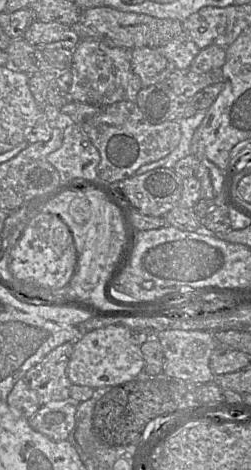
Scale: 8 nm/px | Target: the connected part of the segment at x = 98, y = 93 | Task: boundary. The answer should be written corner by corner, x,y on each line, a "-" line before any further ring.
80,39
69,66
72,75
68,90
70,101
106,106
120,101
133,101
143,87
131,68
131,52
97,39

